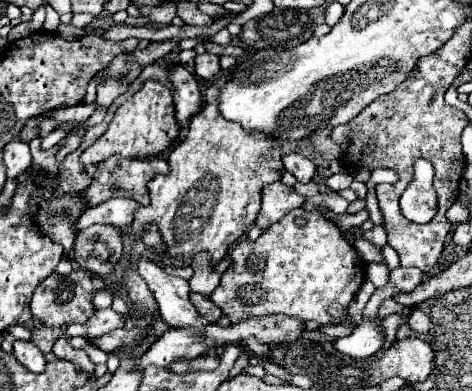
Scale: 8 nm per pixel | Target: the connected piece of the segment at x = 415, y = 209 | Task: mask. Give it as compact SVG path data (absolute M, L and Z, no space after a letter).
M427 159L415 161L415 175L401 195L401 213L413 223L429 223L437 211L437 195L433 189L433 165Z

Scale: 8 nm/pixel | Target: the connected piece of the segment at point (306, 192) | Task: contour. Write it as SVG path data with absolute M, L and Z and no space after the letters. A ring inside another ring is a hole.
M309 181L309 183L295 183L295 191L303 197L313 197L319 193L319 185L315 181Z

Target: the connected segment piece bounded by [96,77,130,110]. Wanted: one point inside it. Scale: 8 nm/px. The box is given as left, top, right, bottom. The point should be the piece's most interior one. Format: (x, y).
(112, 88)

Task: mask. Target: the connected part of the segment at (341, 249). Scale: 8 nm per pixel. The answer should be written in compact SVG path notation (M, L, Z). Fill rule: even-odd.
M293 209L287 213L279 223L273 223L257 241L241 241L231 251L231 267L221 277L219 287L211 293L211 301L221 307L223 315L231 319L231 323L239 323L243 319L261 317L261 315L273 315L273 313L285 313L299 317L303 321L319 321L323 325L333 323L333 317L327 315L327 307L337 303L347 307L355 293L359 291L361 283L365 281L365 261L359 257L359 253L353 249L353 245L343 237L341 229L323 217L319 211L305 213L303 209ZM307 217L305 227L297 227L295 219Z

